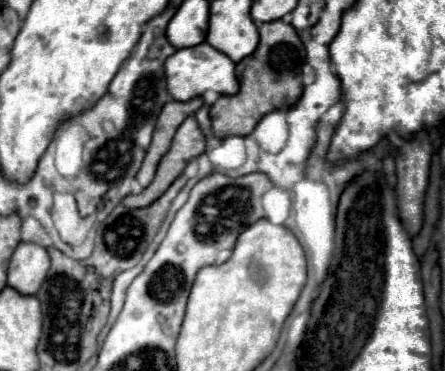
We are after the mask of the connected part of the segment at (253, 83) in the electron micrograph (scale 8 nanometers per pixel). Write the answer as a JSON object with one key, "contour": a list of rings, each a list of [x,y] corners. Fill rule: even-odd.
{"contour":[[[266,22],[260,24],[260,44],[256,52],[236,64],[236,78],[240,82],[240,92],[234,96],[220,96],[210,108],[212,130],[216,138],[226,136],[248,136],[262,116],[294,106],[302,96],[302,60],[306,58],[306,50],[296,34],[296,30],[282,22]]]}

